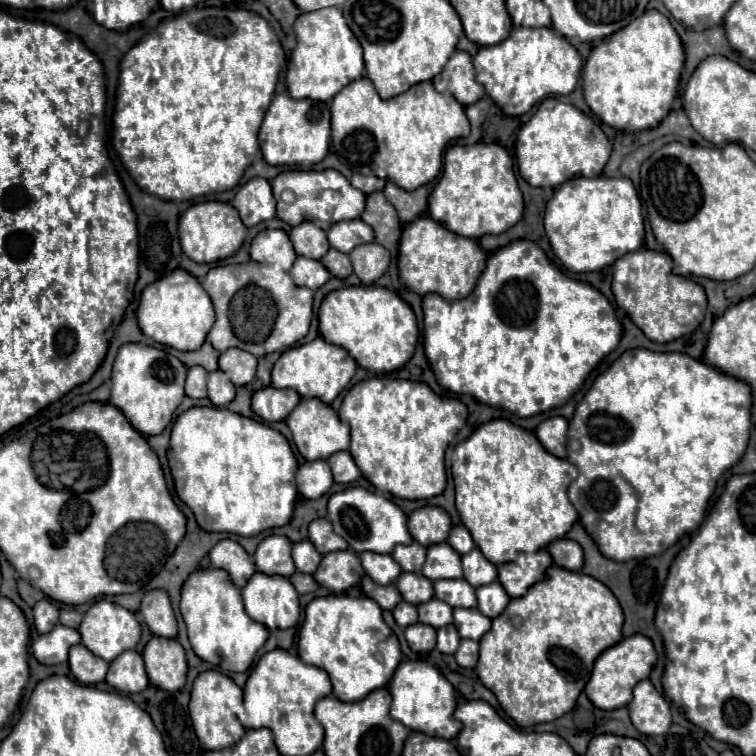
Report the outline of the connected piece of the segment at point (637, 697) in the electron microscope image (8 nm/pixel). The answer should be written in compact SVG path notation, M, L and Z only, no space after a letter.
M642 680L640 684L636 684L634 698L628 704L628 712L636 730L646 736L662 736L670 730L670 706L650 680Z

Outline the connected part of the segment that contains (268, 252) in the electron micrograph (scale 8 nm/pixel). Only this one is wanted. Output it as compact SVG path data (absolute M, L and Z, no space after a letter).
M264 230L252 240L250 258L254 262L272 264L288 272L296 260L296 252L284 230Z

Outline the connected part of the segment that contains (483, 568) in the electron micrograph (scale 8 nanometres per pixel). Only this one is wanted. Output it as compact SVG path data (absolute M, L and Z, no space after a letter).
M478 548L462 556L462 568L464 568L464 580L468 580L474 588L490 584L498 576L496 566L488 562Z

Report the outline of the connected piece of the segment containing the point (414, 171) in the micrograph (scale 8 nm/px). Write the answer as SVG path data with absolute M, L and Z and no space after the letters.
M358 78L334 96L330 110L332 110L332 148L340 162L350 166L356 174L388 178L404 190L416 190L432 182L442 168L442 154L448 142L470 134L470 124L464 114L464 106L452 100L452 96L436 92L432 82L420 82L396 98L382 100L368 78Z

